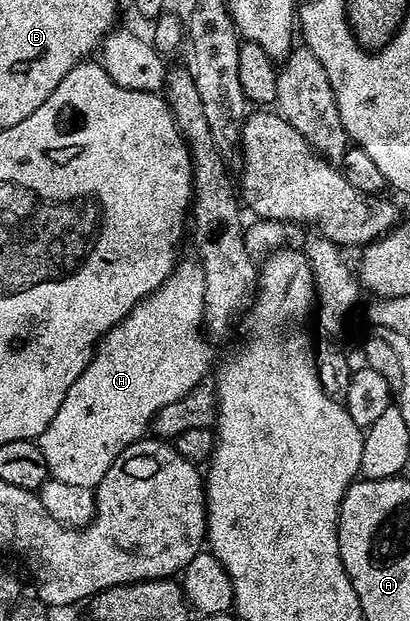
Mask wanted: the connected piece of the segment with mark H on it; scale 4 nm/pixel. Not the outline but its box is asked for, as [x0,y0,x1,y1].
[38,258,213,489]

